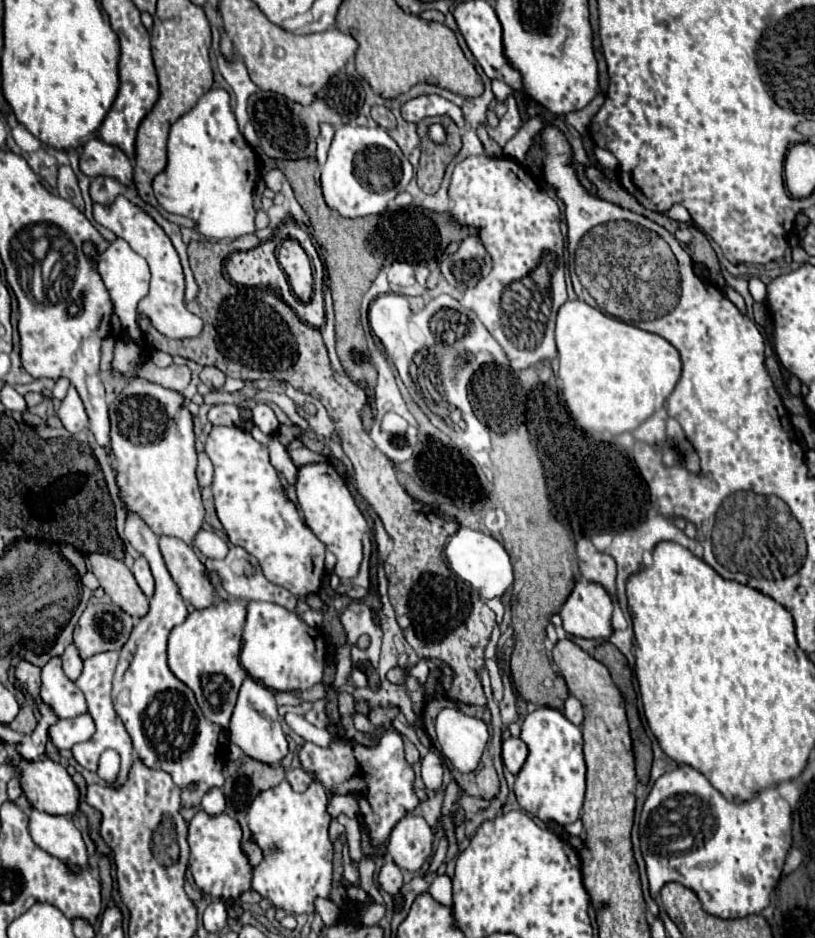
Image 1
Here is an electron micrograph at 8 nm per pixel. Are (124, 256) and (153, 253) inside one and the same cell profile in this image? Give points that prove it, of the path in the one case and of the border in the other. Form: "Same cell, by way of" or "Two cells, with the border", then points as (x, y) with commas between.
Two cells, with the border (117, 237), (125, 240), (131, 247), (131, 250), (145, 258), (150, 268), (150, 290), (147, 297), (143, 298), (137, 306), (137, 318)

